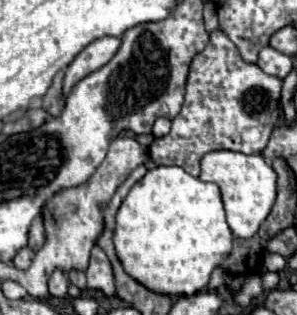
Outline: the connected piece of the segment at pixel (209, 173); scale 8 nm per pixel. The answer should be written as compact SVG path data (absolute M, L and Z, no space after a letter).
M214 150L202 158L198 178L204 182L218 184L224 202L226 222L234 236L252 238L270 214L270 208L276 198L276 174L272 166L260 154L246 156L232 150Z

